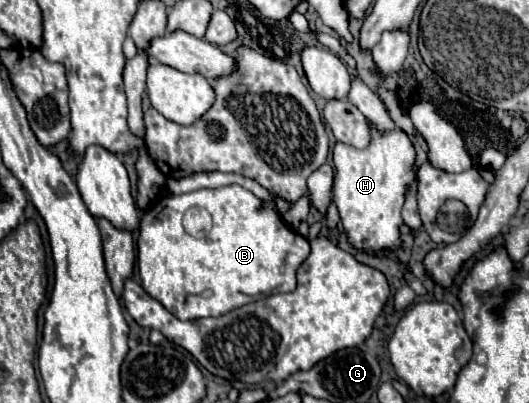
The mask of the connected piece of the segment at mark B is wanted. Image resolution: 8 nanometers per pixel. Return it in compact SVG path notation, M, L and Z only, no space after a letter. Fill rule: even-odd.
M228 185L220 189L200 189L182 195L162 195L154 201L142 217L138 235L138 269L144 291L160 301L178 319L198 319L224 315L242 305L238 293L248 297L262 297L272 293L288 293L296 289L296 269L308 257L308 241L284 225L282 217L276 213L272 201L262 201L254 193L240 185ZM190 207L204 207L210 211L214 225L204 239L188 235L182 227L182 215Z

